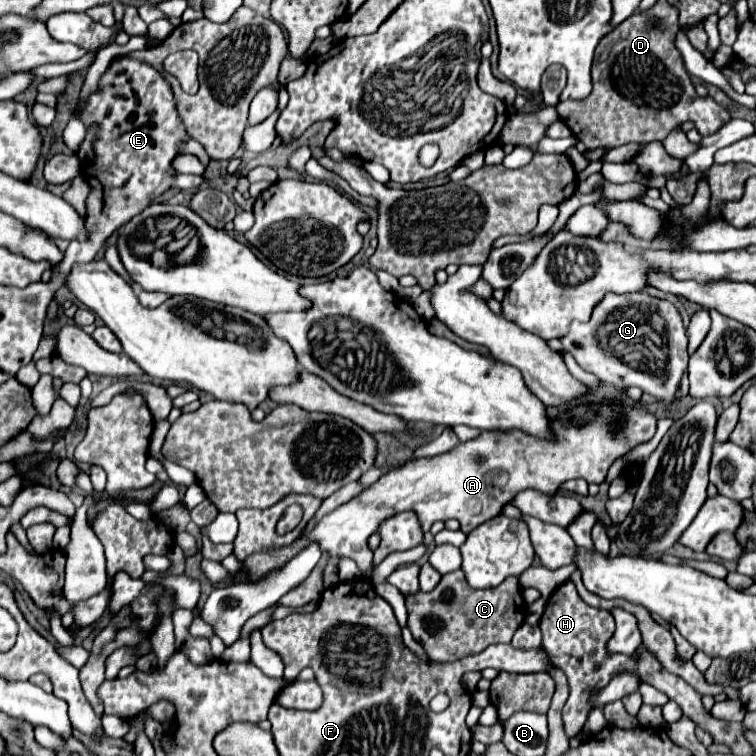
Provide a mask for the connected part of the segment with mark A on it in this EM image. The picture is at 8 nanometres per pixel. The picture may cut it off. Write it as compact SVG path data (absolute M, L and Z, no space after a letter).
M587 403L569 407L551 421L551 431L555 435L553 439L541 439L519 429L481 431L479 437L459 443L445 455L415 459L383 475L377 483L373 483L373 487L319 519L313 531L307 535L289 545L247 555L241 571L247 573L245 581L259 581L267 573L289 563L311 543L317 543L321 553L329 555L323 569L323 589L335 589L339 585L337 571L341 557L353 559L359 571L372 567L373 551L369 549L367 541L389 517L403 511L413 511L425 533L435 521L457 519L461 523L461 531L471 533L483 521L499 515L511 497L527 487L553 495L561 483L577 477L585 479L587 483L603 483L613 461L625 457L639 443L651 441L655 429L657 417L647 409L629 407L625 403Z

